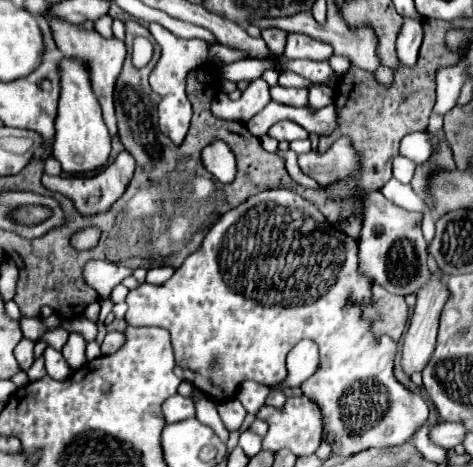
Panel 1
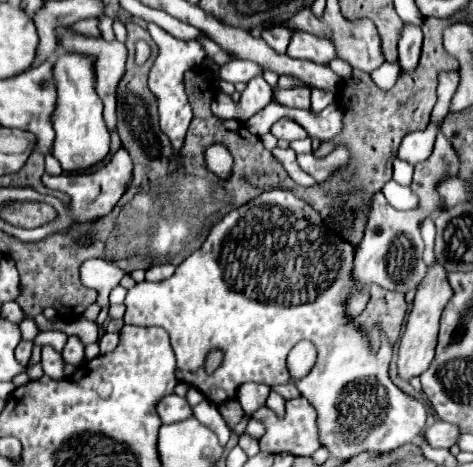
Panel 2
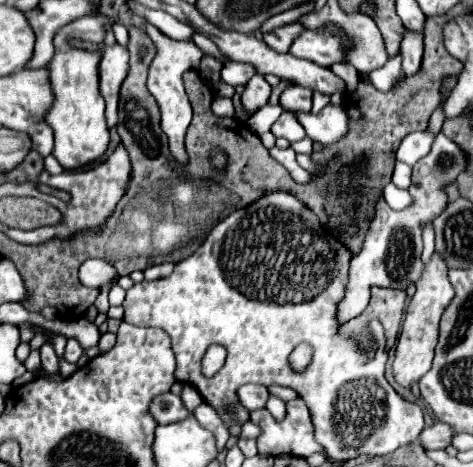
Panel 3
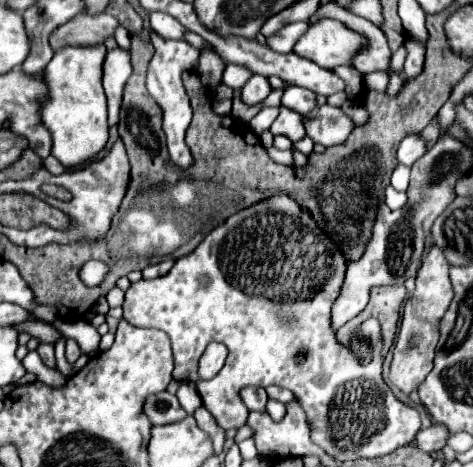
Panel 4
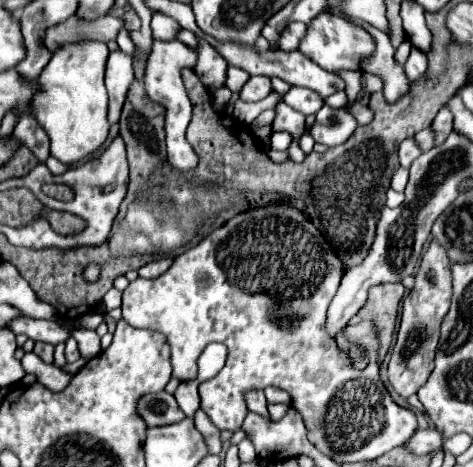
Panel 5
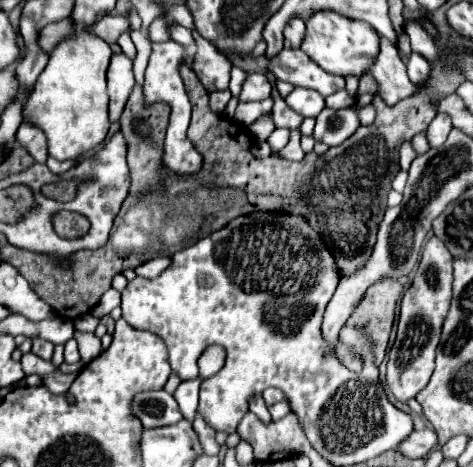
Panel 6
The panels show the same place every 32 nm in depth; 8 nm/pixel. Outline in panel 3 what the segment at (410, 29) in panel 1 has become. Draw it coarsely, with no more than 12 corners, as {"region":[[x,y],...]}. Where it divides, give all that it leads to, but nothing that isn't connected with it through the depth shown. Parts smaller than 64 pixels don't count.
{"region":[[406,30],[402,40],[402,70],[414,76],[422,66],[422,36]]}

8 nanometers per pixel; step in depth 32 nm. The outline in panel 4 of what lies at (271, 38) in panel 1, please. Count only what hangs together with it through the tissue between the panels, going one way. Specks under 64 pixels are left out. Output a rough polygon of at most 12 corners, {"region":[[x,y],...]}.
{"region":[[286,24],[268,40],[276,52],[292,52],[308,24]]}

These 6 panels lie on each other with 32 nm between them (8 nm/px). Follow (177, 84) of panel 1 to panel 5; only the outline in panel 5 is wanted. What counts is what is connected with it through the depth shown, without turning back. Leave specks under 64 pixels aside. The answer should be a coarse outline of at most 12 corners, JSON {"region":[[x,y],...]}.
{"region":[[154,40],[146,96],[166,106],[166,160],[198,166],[186,140],[192,104],[180,68],[196,54],[178,40]]}

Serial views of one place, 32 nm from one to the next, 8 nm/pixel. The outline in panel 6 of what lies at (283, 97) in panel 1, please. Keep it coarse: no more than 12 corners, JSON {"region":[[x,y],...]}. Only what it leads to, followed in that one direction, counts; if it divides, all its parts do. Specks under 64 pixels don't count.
{"region":[[294,88],[286,104],[304,118],[326,106],[316,90]]}

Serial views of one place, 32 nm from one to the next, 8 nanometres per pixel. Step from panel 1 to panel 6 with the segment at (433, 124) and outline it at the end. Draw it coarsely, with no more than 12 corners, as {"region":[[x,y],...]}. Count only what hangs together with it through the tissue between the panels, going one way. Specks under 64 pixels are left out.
{"region":[[404,144],[400,150],[400,168],[408,172],[414,160],[412,146]]}

